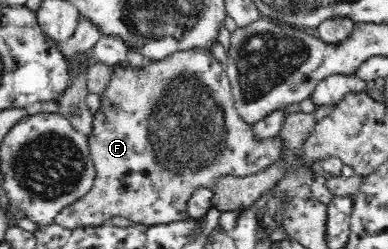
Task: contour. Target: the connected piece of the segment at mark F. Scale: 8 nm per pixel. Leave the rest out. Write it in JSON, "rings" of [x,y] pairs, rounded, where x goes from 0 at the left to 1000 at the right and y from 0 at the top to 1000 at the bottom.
{"rings":[[[505,197],[412,249],[384,245],[361,277],[332,273],[325,245],[294,273],[289,333],[258,378],[260,430],[240,458],[242,530],[229,542],[247,723],[216,787],[139,871],[137,892],[160,916],[247,912],[294,867],[374,904],[479,884],[482,811],[505,755],[554,763],[562,703],[634,707],[698,663],[727,618],[719,542],[691,566],[655,558],[657,514],[629,498],[613,466],[580,273],[544,209]]]}

